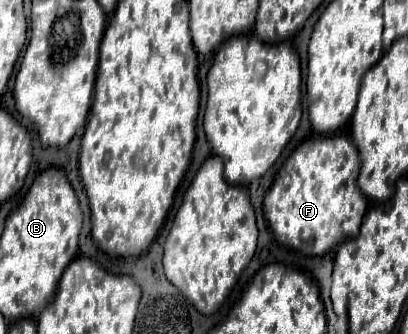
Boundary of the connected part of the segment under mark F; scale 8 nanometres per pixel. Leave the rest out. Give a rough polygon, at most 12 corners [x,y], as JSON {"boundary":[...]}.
{"boundary":[[347,135],[305,139],[263,201],[275,239],[325,255],[367,199]]}

